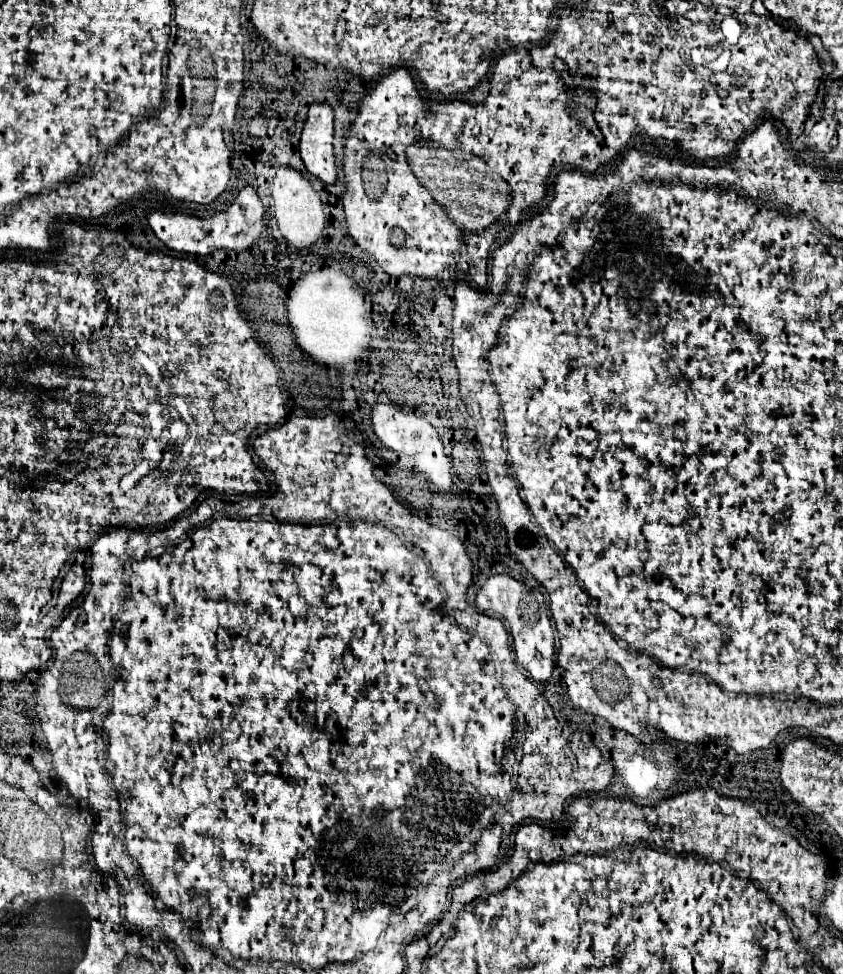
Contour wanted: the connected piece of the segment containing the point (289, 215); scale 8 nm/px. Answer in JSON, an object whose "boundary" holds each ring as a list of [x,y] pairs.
{"boundary":[[[278,168],[276,176],[274,176],[274,182],[272,182],[272,198],[274,198],[274,216],[276,216],[276,222],[280,226],[280,232],[284,234],[284,238],[288,240],[290,246],[296,246],[296,248],[308,248],[312,246],[324,226],[326,226],[326,218],[324,218],[324,208],[322,208],[322,202],[320,202],[320,196],[318,192],[312,188],[312,184],[294,168]]]}

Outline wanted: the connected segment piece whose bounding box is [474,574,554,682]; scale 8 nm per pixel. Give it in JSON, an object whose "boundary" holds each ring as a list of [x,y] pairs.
{"boundary":[[[494,574],[478,590],[474,602],[482,612],[494,612],[500,614],[502,620],[508,620],[518,664],[522,664],[536,682],[546,682],[554,670],[554,628],[542,592],[526,588],[508,574]]]}

